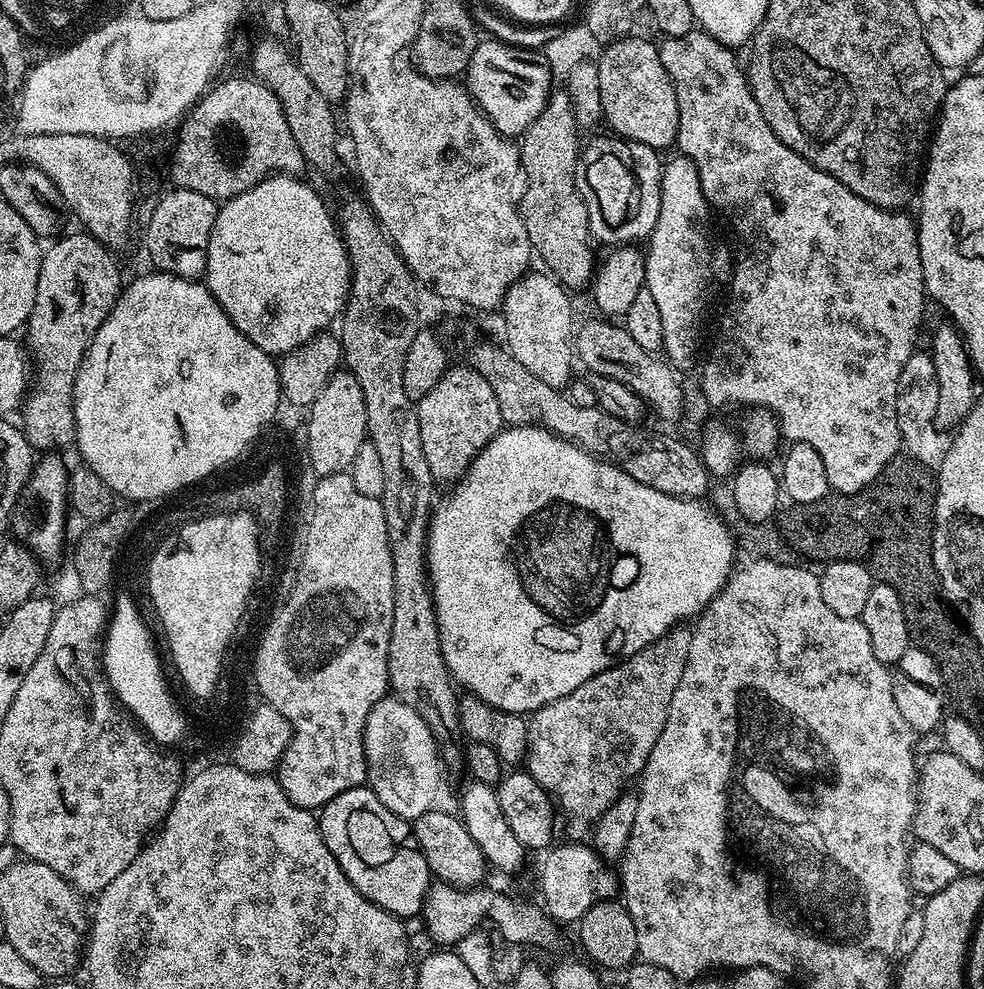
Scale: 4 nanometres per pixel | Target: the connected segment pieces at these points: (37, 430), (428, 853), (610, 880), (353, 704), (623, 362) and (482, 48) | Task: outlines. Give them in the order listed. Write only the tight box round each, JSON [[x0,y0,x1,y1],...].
[[22,230,122,450],[411,806,486,888],[540,844,618,926],[254,472,394,810],[574,318,684,420],[466,38,554,138]]

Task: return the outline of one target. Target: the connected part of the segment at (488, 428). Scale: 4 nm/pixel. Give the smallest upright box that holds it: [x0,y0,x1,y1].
[416,367,505,482]

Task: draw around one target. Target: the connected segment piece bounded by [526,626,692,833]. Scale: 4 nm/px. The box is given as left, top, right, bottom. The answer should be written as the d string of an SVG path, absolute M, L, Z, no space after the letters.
M687 627L671 628L665 636L638 650L638 654L602 670L602 674L594 674L594 678L582 682L578 690L570 690L570 694L542 706L527 717L526 771L552 798L559 815L568 819L570 831L587 833L597 818L625 791L627 784L624 783L635 781L644 771L650 750L654 750L654 742L658 742L658 734L662 734L666 726L670 698L674 698L674 690L678 690L678 678L682 678L686 666L691 637Z

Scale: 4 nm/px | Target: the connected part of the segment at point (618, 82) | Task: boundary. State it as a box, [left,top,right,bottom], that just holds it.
[596,35,678,150]

